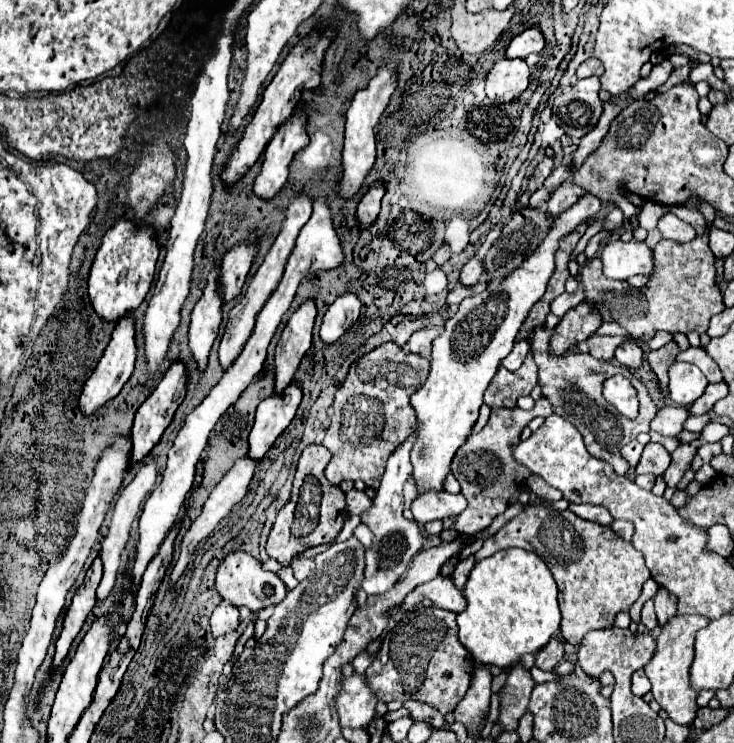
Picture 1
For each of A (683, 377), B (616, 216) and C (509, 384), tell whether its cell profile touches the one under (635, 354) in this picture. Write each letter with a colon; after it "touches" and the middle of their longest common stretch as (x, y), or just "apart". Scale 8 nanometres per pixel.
A: apart
B: apart
C: apart

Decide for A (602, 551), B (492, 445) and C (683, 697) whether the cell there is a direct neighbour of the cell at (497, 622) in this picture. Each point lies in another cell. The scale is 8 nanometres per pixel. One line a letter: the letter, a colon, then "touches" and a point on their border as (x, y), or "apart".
A: touches (546, 567)
B: apart
C: apart

